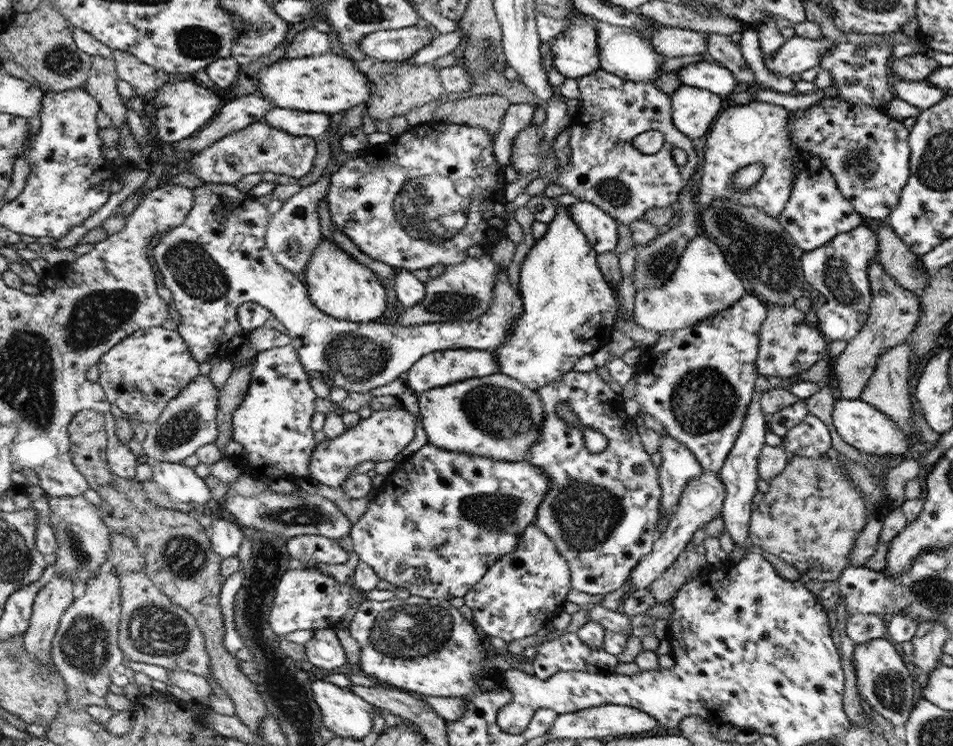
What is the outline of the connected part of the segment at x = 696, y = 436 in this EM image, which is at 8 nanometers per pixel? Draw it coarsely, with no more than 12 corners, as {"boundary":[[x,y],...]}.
{"boundary":[[747,291],[658,334],[633,397],[718,473],[758,378]]}

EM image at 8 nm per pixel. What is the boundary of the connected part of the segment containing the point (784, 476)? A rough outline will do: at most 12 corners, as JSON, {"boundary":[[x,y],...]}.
{"boundary":[[794,456],[750,544],[837,581],[869,517],[835,457]]}

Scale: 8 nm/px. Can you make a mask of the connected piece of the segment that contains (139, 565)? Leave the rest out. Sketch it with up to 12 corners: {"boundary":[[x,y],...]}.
{"boundary":[[111,531],[107,560],[119,575],[145,570],[130,537]]}

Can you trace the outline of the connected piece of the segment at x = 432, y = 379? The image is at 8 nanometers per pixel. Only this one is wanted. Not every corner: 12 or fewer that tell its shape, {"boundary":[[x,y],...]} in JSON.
{"boundary":[[448,349],[408,371],[416,395],[499,372],[493,351]]}

